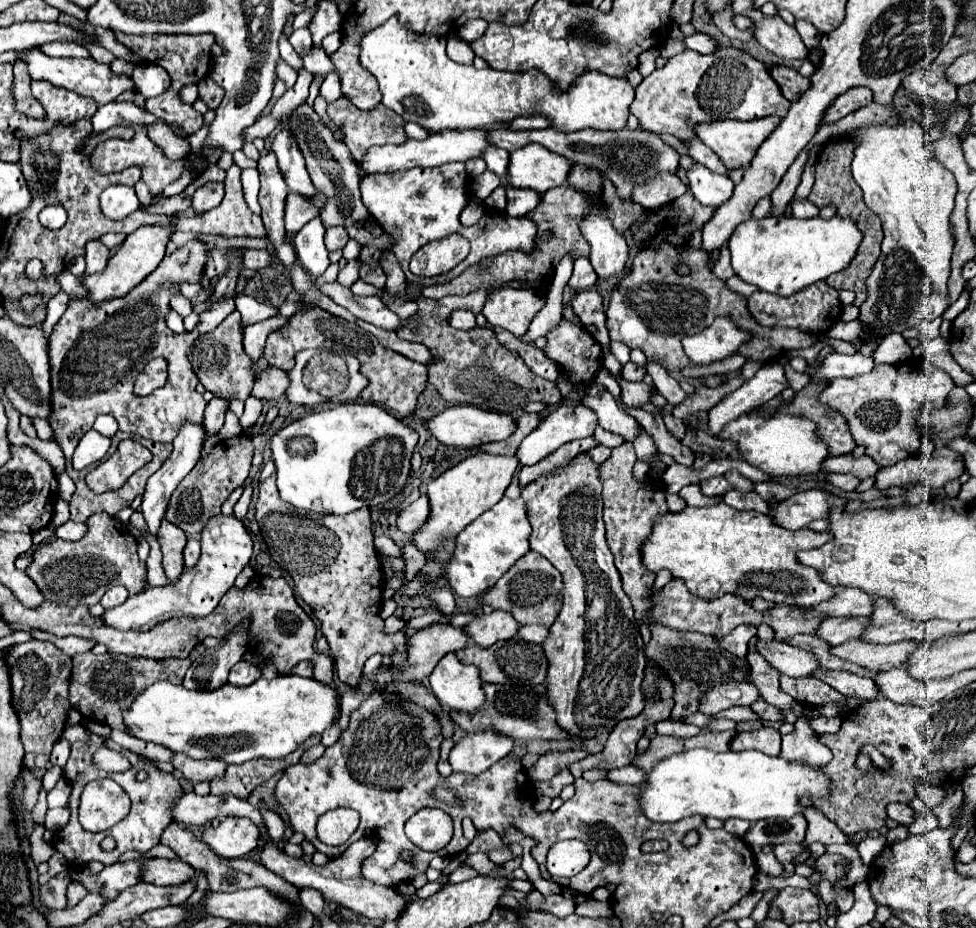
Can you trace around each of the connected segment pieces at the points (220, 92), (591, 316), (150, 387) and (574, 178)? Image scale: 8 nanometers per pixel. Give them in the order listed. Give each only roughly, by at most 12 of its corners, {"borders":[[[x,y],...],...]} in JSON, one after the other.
{"borders":[[[209,76],[199,84],[199,98],[217,108],[225,98],[225,90]],[[597,290],[579,292],[573,310],[585,326],[599,326],[597,342],[607,346],[605,306]],[[151,360],[137,376],[135,394],[145,396],[167,380],[167,362]],[[573,164],[567,184],[581,192],[597,194],[601,174]]]}

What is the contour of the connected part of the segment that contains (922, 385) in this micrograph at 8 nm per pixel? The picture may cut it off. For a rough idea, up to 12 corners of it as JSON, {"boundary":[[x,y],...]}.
{"boundary":[[925,358],[833,380],[821,404],[845,414],[877,464],[879,448],[919,454],[917,416],[955,384]]}

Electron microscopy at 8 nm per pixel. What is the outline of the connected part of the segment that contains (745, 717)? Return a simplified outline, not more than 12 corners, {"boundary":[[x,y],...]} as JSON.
{"boundary":[[734,706],[713,717],[735,722],[760,720],[750,707]]}

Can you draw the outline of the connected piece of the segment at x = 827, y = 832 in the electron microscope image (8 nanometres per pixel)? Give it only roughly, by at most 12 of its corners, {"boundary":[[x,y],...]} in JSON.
{"boundary":[[821,812],[805,814],[809,828],[803,846],[811,842],[845,844],[847,836]]}

